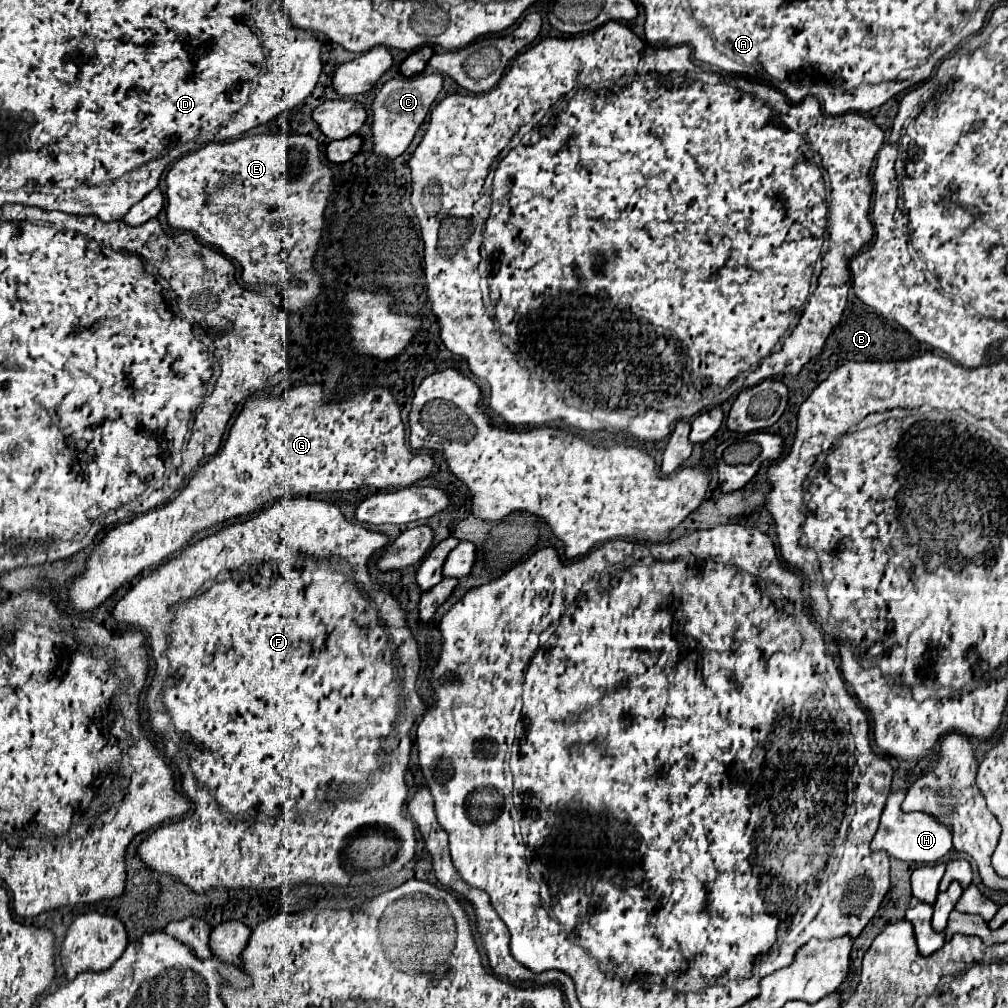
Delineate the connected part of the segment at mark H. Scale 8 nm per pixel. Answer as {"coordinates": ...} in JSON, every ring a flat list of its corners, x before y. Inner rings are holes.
{"coordinates":[[893,792,881,814,879,828,871,842,871,850,883,850,893,858,905,862,921,862,921,864,931,864,943,858,953,848,951,828,927,812,903,812,901,804,903,804,903,792]]}

